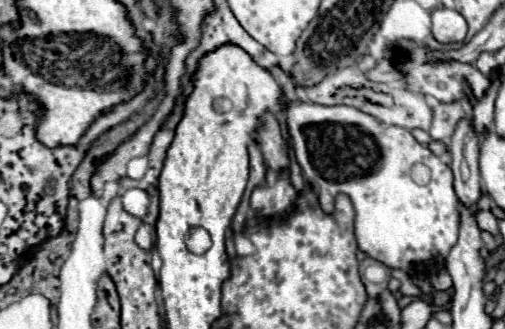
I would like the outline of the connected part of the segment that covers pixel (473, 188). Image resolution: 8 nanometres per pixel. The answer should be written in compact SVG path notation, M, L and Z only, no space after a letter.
M466 104L468 116L460 120L456 132L450 138L450 158L452 158L452 172L454 172L454 190L458 200L466 208L474 208L478 198L482 196L482 178L478 170L478 156L480 156L480 138L470 128L470 104Z

